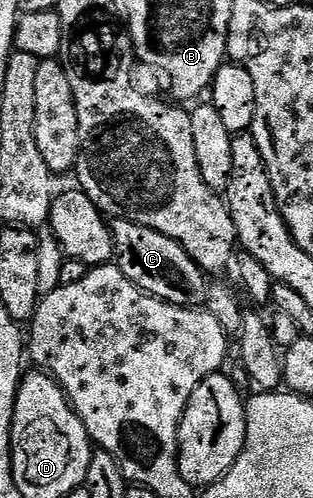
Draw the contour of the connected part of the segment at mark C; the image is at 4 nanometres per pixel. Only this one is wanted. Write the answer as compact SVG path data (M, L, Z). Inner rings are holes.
M126 218L112 219L111 229L115 264L143 293L181 307L199 308L208 301L204 271L178 242Z

